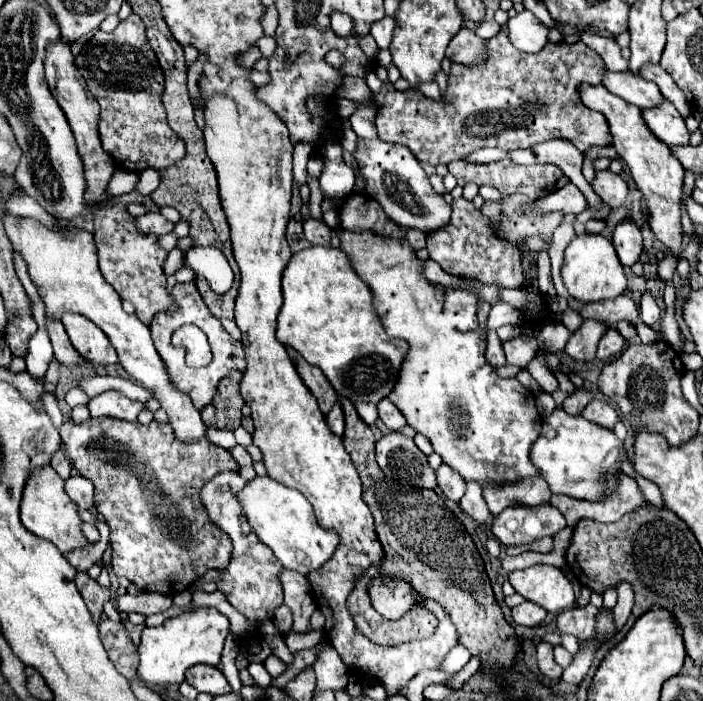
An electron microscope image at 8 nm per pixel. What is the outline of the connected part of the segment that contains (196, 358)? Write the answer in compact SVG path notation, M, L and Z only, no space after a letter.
M191 324L179 328L173 334L173 346L183 348L187 352L187 366L189 368L207 366L211 362L211 348L209 348L207 336Z

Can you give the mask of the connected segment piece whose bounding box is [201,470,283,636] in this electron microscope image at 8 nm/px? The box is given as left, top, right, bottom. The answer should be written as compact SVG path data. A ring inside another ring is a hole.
M235 470L221 472L221 474L213 476L201 488L201 502L203 502L211 522L217 528L221 528L233 542L231 562L227 568L219 570L217 590L223 592L227 596L227 600L247 618L253 634L261 636L263 622L271 620L275 608L283 604L283 590L277 580L283 566L279 564L279 560L275 560L275 554L271 552L271 548L267 548L265 544L261 544L257 540L257 536L255 536L255 532L251 532L247 520L243 520L243 512L235 500L235 492L239 492L239 488L243 488L243 484L245 484L245 480L239 476L239 472L235 472Z

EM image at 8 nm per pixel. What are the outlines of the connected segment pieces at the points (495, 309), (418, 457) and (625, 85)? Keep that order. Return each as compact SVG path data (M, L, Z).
M499 303L491 308L486 331L495 330L498 326L506 324L517 325L521 321L521 314L507 303Z
M389 432L377 442L377 464L385 476L405 486L437 488L437 474L429 466L427 456L417 450L413 438L401 432Z
M603 72L603 82L601 82L611 94L623 98L629 104L635 104L639 108L651 108L663 100L659 88L651 84L649 80L643 80L641 76L635 76L631 72Z

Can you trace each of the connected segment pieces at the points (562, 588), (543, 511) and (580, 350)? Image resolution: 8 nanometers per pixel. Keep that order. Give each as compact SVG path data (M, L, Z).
M535 564L529 566L527 570L515 570L509 574L509 582L513 584L513 588L525 598L531 600L539 606L543 606L547 612L563 612L575 606L575 592L573 592L573 584L565 578L565 574L555 568L555 566L545 566L545 564Z
M551 504L511 506L495 516L493 536L505 546L529 544L543 536L555 536L565 526L563 514Z
M583 320L581 328L571 336L571 340L565 346L565 352L579 362L589 362L595 358L597 352L597 344L601 340L601 336L607 332L607 328L611 328L609 324L597 322L597 320Z

